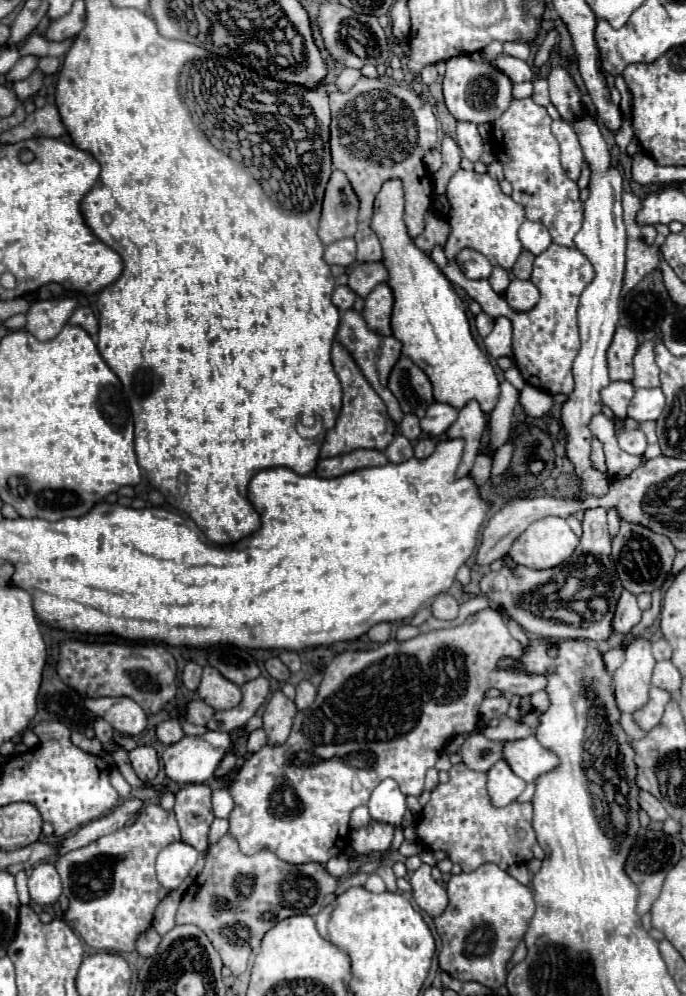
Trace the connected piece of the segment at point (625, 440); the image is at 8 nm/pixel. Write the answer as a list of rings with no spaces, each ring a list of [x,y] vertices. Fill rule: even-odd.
[[[639,430],[623,432],[623,434],[619,436],[619,448],[621,448],[623,452],[627,452],[627,454],[637,454],[637,456],[641,456],[641,454],[645,452],[645,448],[647,448],[647,438],[645,438],[645,434],[639,432]]]

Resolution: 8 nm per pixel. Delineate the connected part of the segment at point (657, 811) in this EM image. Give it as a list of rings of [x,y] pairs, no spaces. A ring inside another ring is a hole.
[[[643,790],[639,792],[639,806],[649,814],[651,820],[663,822],[667,818],[667,812],[665,812],[663,804],[653,794],[649,794],[649,792],[643,792]]]

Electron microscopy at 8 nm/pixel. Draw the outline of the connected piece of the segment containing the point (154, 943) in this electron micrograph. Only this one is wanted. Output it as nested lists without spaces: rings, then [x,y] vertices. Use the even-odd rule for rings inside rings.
[[[149,928],[147,932],[143,932],[143,934],[139,936],[139,940],[137,940],[137,952],[139,952],[141,956],[149,958],[149,954],[155,954],[159,942],[161,942],[161,936],[159,936],[153,928]]]

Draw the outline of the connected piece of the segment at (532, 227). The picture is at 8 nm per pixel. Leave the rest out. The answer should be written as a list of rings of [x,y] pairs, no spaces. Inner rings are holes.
[[[525,220],[519,228],[519,240],[525,250],[529,250],[531,254],[537,256],[549,248],[551,234],[549,234],[549,230],[545,230],[545,226],[541,226],[541,222]]]

